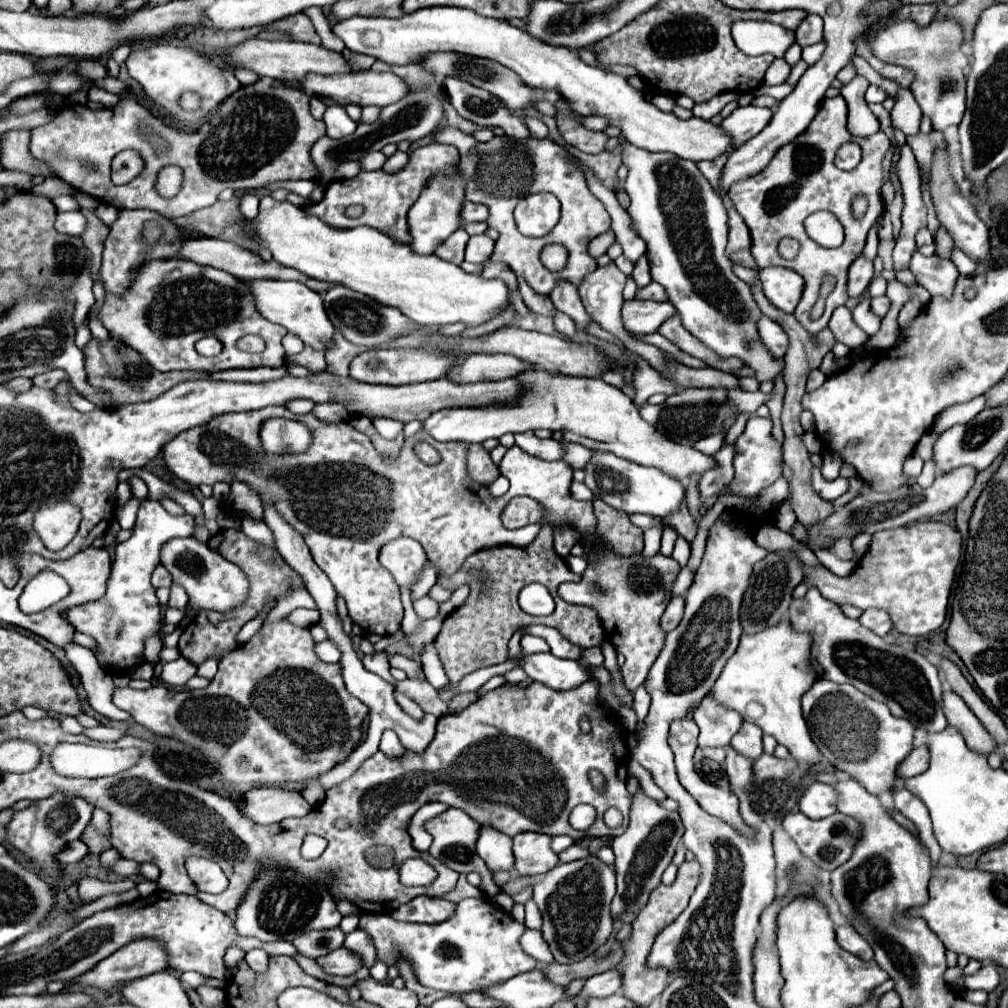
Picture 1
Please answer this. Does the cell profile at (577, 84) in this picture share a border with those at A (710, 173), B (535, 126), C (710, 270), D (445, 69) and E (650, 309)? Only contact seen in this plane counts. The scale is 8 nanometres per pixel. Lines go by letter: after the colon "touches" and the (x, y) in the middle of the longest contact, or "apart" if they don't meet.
A: touches (713, 158)
B: apart
C: touches (659, 151)
D: touches (485, 58)
E: apart

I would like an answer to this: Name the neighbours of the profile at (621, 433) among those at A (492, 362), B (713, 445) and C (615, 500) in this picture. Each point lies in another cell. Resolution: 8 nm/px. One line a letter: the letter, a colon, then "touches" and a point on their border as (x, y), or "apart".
A: touches (527, 370)
B: touches (702, 452)
C: touches (639, 463)

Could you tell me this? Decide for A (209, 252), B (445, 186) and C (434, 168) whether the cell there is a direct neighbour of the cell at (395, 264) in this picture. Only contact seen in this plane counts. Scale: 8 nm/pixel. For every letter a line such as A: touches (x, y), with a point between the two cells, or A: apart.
A: touches (302, 272)
B: touches (420, 253)
C: touches (355, 227)

